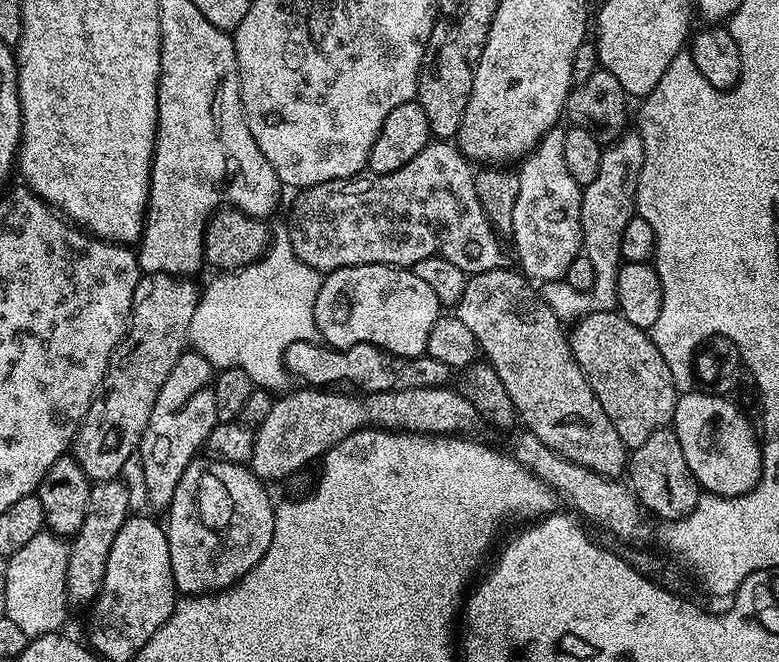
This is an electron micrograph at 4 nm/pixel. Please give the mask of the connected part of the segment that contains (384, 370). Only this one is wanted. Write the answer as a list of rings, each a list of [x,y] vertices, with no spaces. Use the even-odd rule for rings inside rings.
[[[310,340],[294,342],[284,351],[284,367],[289,377],[296,379],[297,376],[300,382],[313,388],[332,390],[337,386],[347,386],[364,394],[395,392],[398,388],[442,388],[454,376],[454,369],[446,366],[446,362],[438,362],[438,358],[427,354],[405,360],[390,356],[383,348],[376,348],[373,344],[355,344],[341,350]]]

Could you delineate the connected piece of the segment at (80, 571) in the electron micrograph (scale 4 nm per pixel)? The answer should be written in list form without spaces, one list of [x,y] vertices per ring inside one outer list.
[[[123,479],[93,483],[90,502],[86,506],[86,518],[82,518],[82,526],[75,536],[71,537],[69,560],[66,562],[67,599],[73,605],[74,603],[91,605],[100,593],[102,578],[106,574],[106,558],[110,558],[110,546],[114,546],[114,537],[128,521],[132,507],[130,494],[126,490]]]

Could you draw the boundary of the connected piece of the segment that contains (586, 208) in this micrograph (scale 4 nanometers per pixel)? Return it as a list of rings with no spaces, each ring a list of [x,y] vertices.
[[[628,130],[612,144],[604,148],[602,166],[598,166],[598,178],[582,188],[582,238],[583,255],[594,262],[594,286],[588,292],[574,290],[566,282],[552,282],[542,292],[542,299],[554,310],[561,322],[575,322],[586,315],[598,311],[613,311],[618,294],[618,274],[620,273],[620,251],[622,250],[622,230],[626,222],[636,215],[636,191],[638,178],[644,165],[644,143],[639,131]]]

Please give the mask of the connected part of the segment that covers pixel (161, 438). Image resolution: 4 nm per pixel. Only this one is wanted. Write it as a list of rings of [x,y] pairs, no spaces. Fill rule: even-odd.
[[[185,350],[174,362],[174,370],[170,370],[170,378],[166,378],[162,390],[158,390],[158,398],[154,402],[154,410],[150,410],[150,422],[146,426],[143,438],[140,439],[138,455],[142,462],[142,471],[146,473],[146,490],[143,495],[154,507],[166,510],[172,505],[174,490],[178,490],[178,482],[182,474],[186,474],[186,466],[197,459],[196,452],[205,447],[210,430],[218,423],[214,410],[214,382],[217,369],[202,354]]]

